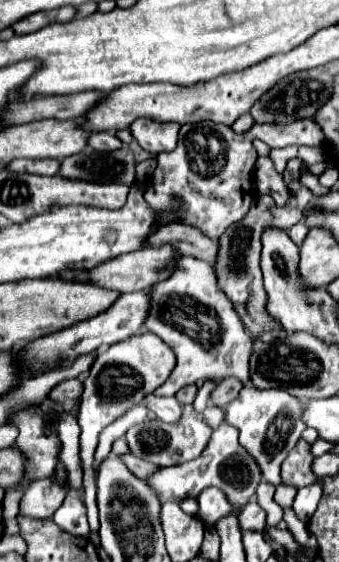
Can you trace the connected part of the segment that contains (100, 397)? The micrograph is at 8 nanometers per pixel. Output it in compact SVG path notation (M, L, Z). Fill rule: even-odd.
M142 325L138 332L143 335L131 335L125 341L113 343L105 353L101 353L95 363L91 365L89 377L83 383L83 395L81 395L81 409L77 415L79 427L81 427L81 463L83 463L83 487L85 487L85 505L91 532L98 532L99 512L95 503L95 447L97 437L103 427L107 427L113 419L123 415L129 407L135 407L141 403L143 395L153 393L159 385L165 383L171 369L175 367L175 355L173 351L153 333L145 333L146 327Z

